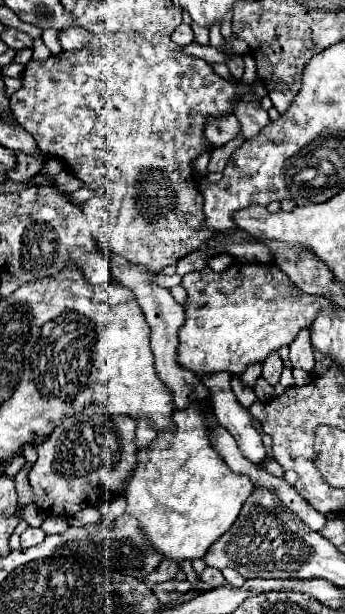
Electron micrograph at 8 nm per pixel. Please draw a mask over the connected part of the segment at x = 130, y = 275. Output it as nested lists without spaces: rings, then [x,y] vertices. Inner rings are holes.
[[[111,258],[109,266],[113,272],[113,278],[135,292],[137,302],[139,302],[139,306],[147,318],[147,324],[151,326],[151,350],[155,354],[157,376],[173,392],[173,406],[177,410],[189,406],[191,402],[195,402],[195,404],[201,402],[201,406],[205,406],[209,390],[205,390],[205,386],[199,382],[199,378],[191,370],[185,370],[177,362],[177,344],[179,344],[177,330],[185,322],[185,308],[173,300],[173,296],[167,288],[161,288],[161,286],[151,282],[153,274],[145,274],[145,270],[133,270],[133,266],[129,266],[129,262],[125,262],[125,258]]]

